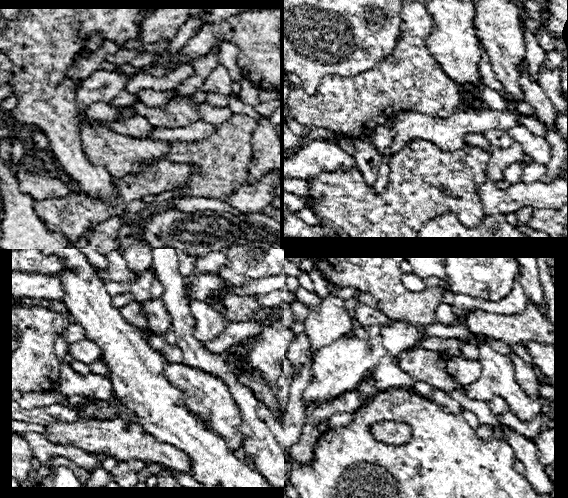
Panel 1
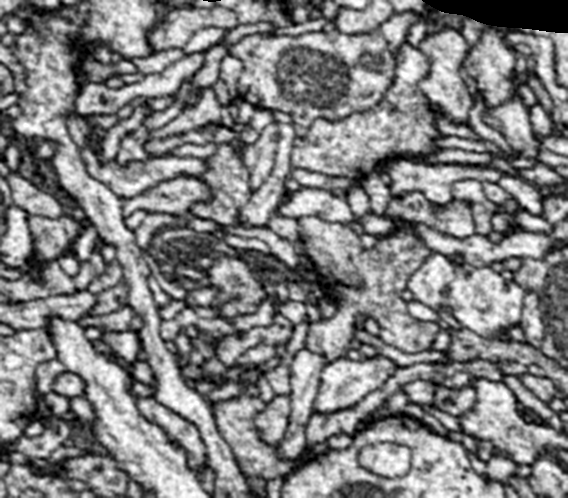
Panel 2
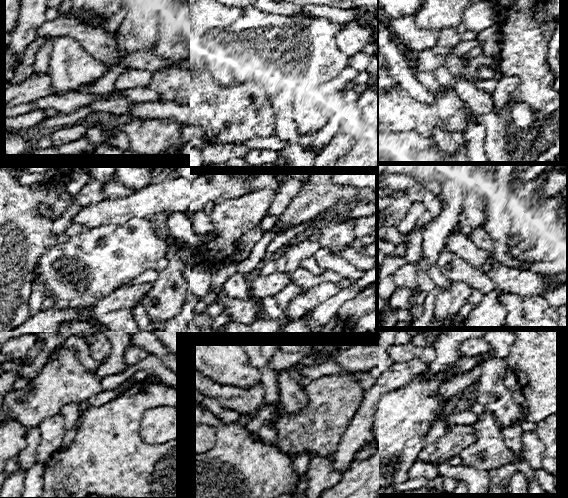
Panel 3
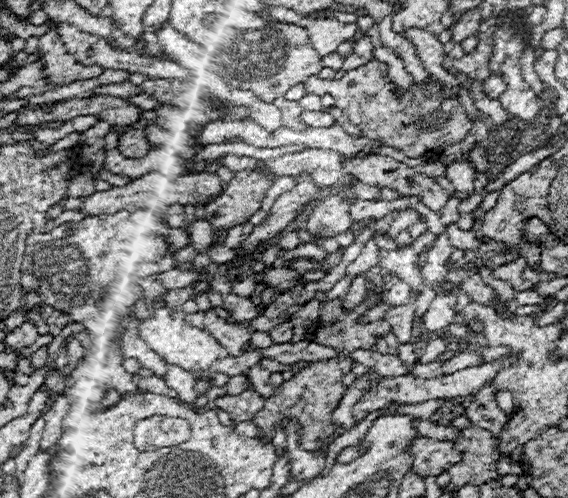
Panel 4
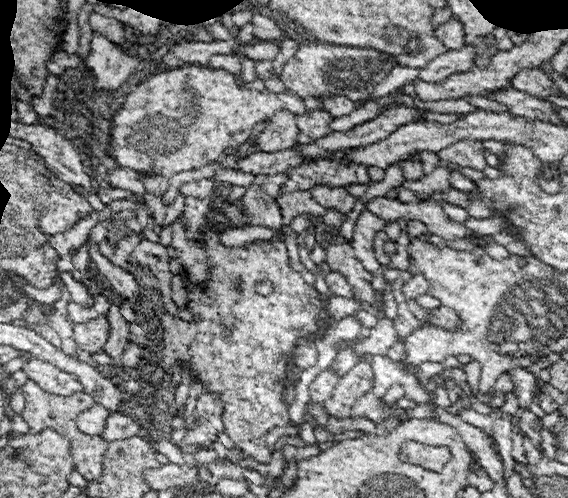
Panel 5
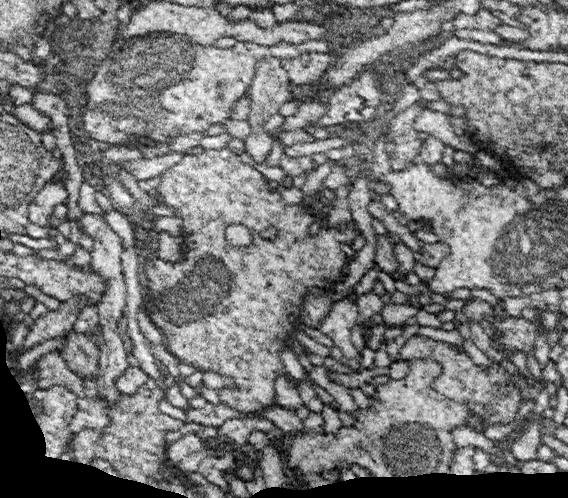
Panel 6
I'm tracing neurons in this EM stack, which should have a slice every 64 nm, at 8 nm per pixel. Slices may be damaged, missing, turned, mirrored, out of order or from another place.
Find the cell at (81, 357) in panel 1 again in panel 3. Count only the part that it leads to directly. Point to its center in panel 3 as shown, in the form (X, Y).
(480, 346)

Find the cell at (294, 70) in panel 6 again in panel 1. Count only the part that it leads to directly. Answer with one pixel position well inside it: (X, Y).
(269, 154)

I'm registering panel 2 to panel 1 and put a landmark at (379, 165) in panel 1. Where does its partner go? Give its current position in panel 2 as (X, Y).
(371, 211)

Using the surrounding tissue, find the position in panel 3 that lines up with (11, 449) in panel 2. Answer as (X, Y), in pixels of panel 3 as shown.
(541, 417)

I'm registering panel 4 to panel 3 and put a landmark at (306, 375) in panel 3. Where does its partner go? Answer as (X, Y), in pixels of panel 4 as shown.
(282, 370)

